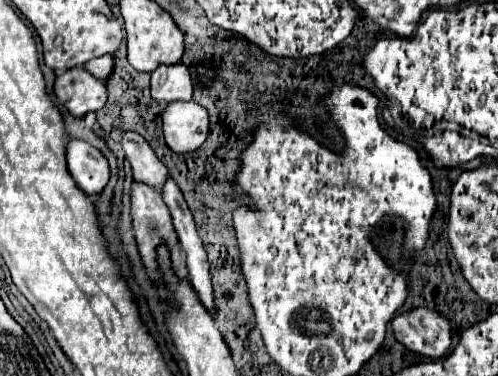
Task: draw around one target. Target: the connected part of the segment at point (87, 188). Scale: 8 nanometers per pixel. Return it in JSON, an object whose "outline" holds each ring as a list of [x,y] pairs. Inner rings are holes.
{"outline":[[[77,138],[67,142],[67,168],[75,184],[91,196],[97,196],[109,180],[109,164],[105,156],[91,144]]]}

